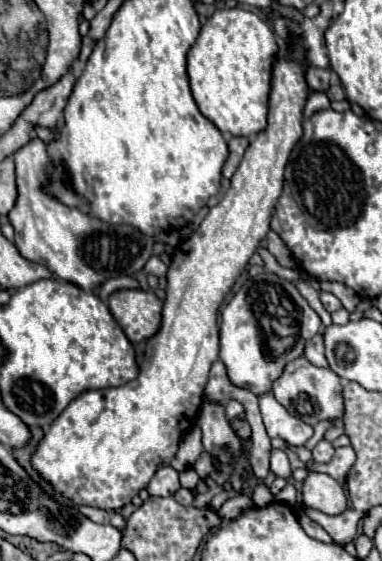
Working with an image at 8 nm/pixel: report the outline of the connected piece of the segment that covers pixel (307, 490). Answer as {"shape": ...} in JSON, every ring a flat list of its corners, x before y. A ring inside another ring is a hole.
{"shape":[[311,471,303,483,303,503,327,515,341,515,347,511,347,495,343,487,325,473]]}

